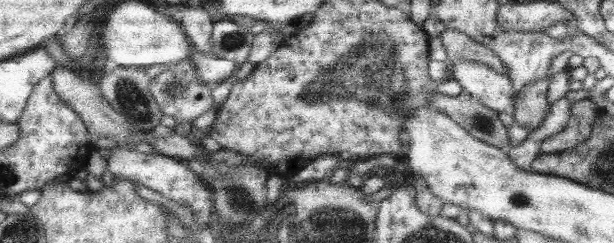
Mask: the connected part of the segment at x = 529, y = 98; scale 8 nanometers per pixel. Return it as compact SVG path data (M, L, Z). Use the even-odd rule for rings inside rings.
M546 75L517 90L511 114L513 123L521 128L527 128L527 130L540 126L549 109L546 99L548 84L549 76Z

